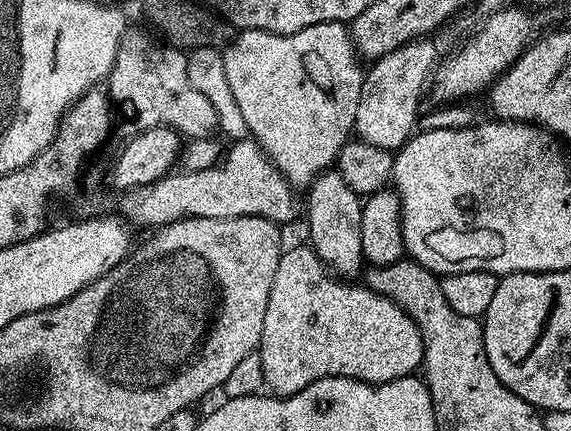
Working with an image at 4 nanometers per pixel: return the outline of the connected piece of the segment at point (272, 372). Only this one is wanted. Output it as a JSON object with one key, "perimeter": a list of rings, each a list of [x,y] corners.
{"perimeter":[[[302,243],[294,249],[286,248],[279,259],[279,268],[275,270],[275,283],[271,283],[271,299],[267,299],[267,315],[263,315],[263,335],[259,346],[261,357],[261,377],[269,384],[268,392],[279,397],[290,397],[306,389],[311,383],[328,377],[346,377],[356,381],[366,381],[369,385],[381,385],[384,381],[394,381],[400,377],[416,374],[422,368],[423,339],[419,335],[419,327],[412,321],[409,314],[403,312],[394,301],[365,288],[361,283],[350,283],[338,279],[330,273],[319,259],[319,255],[308,244]]]}

